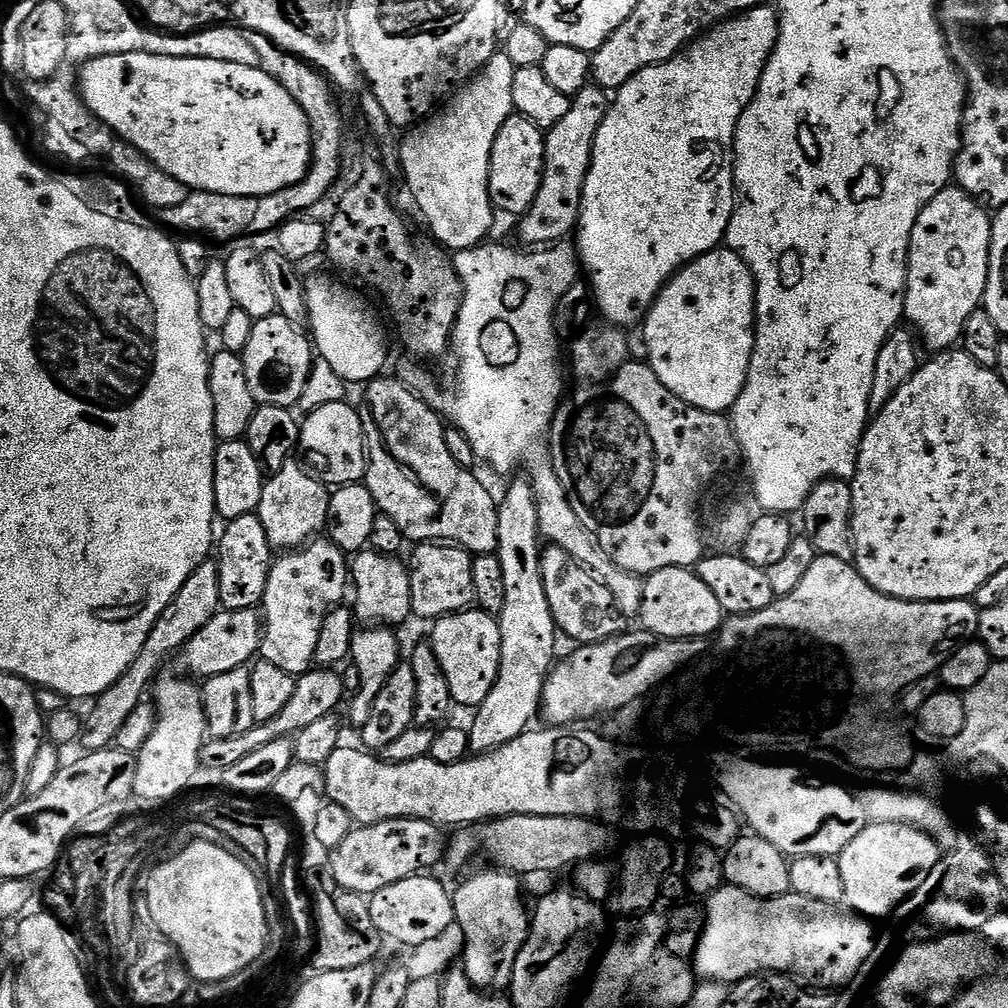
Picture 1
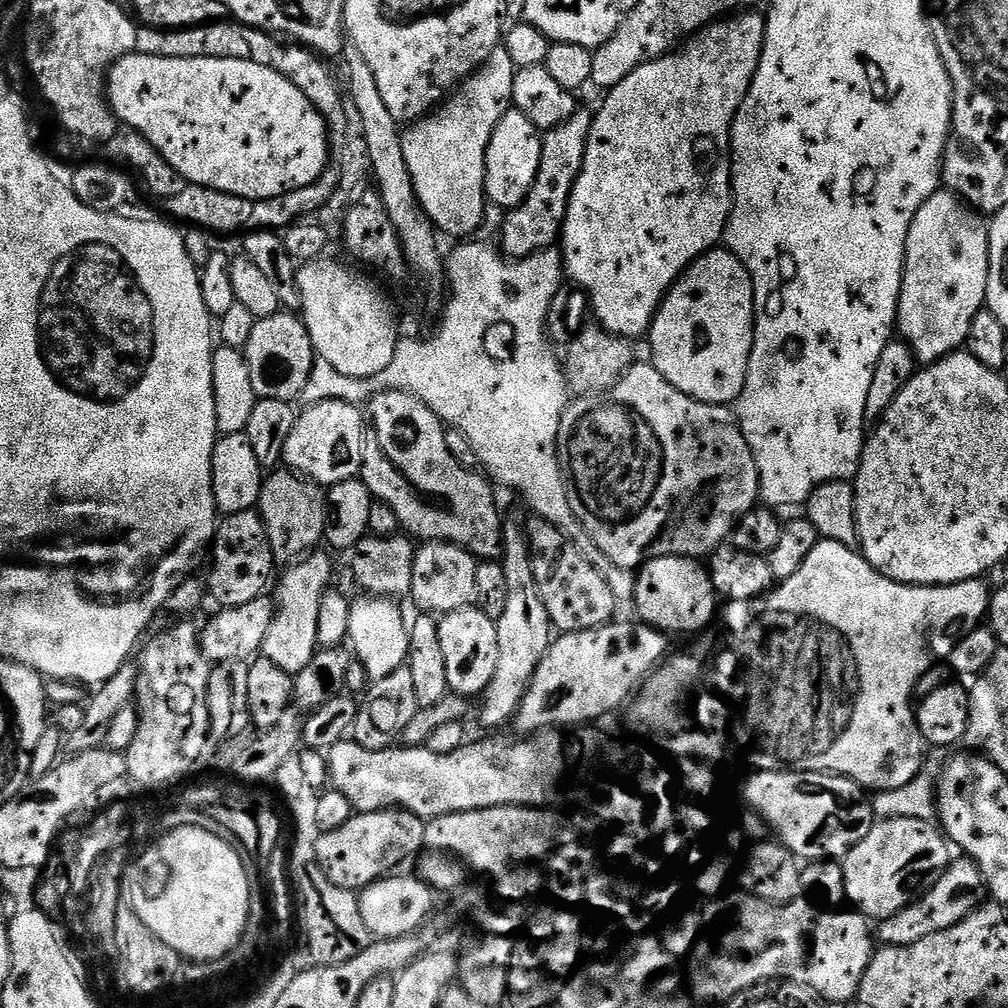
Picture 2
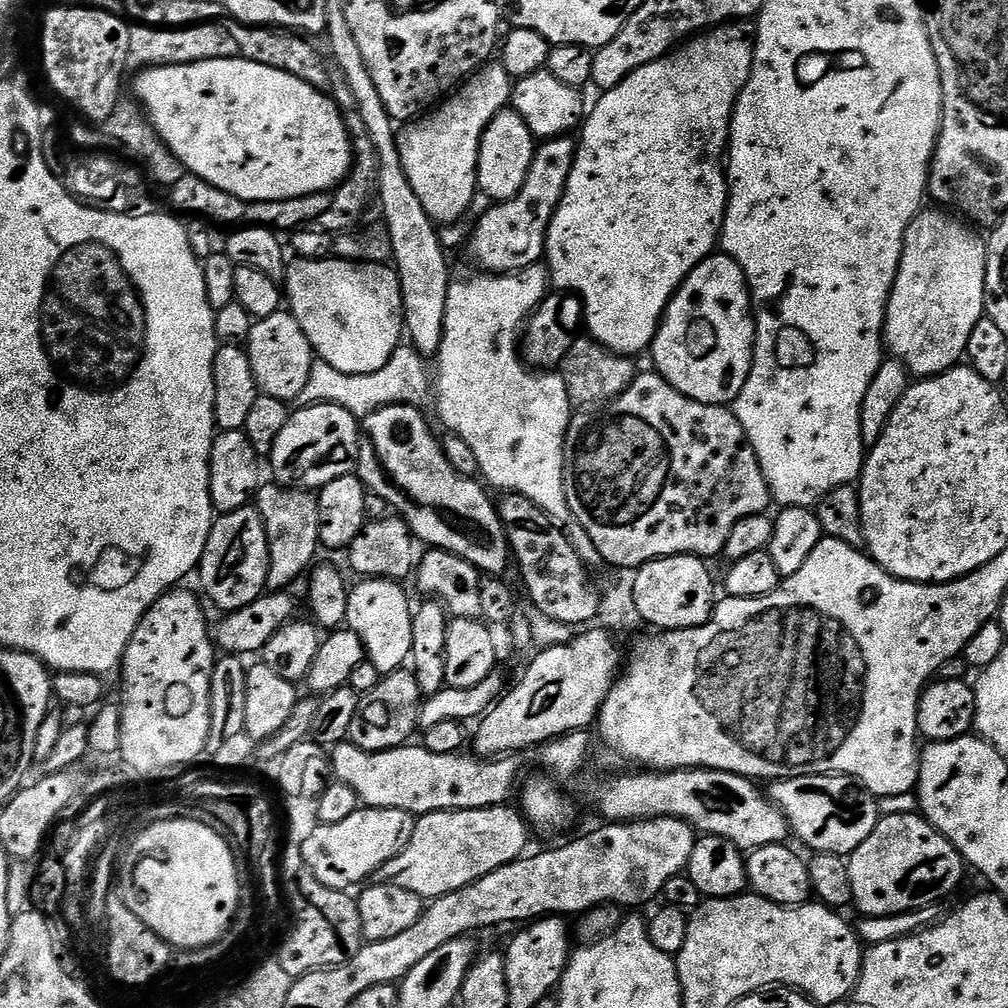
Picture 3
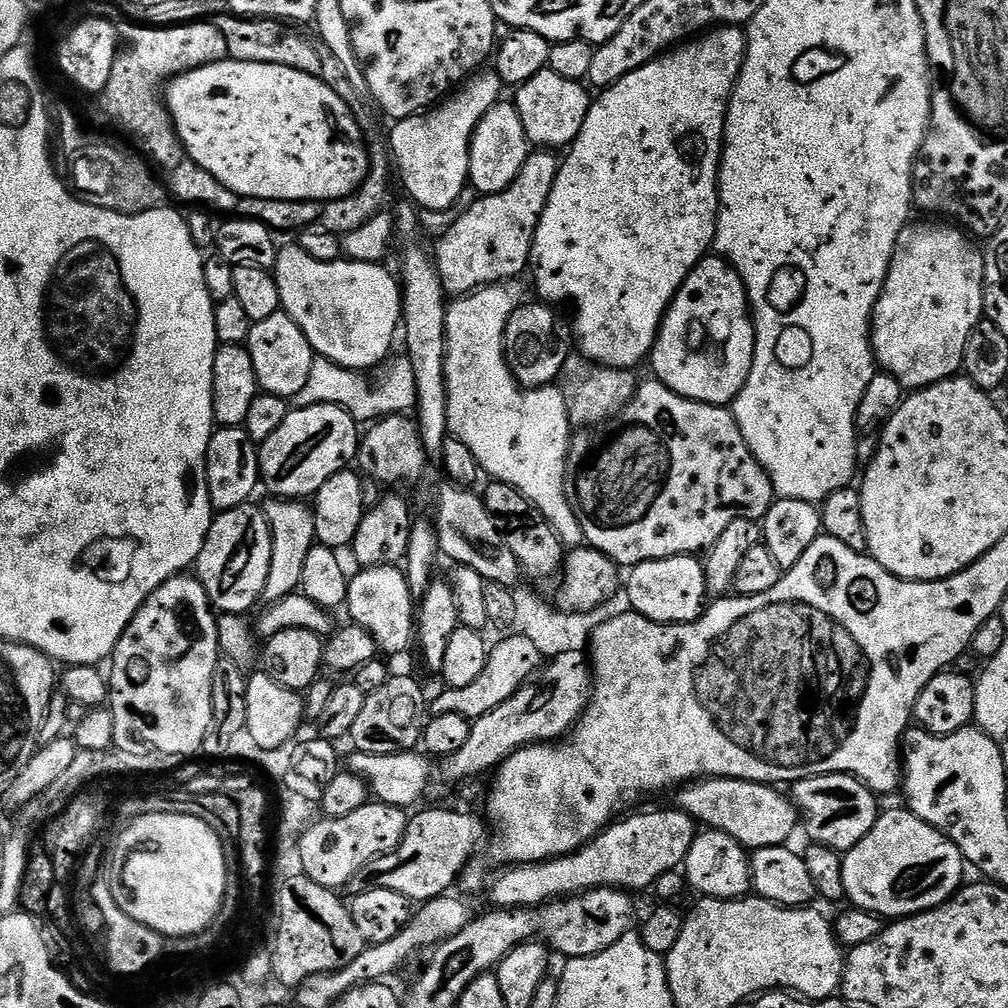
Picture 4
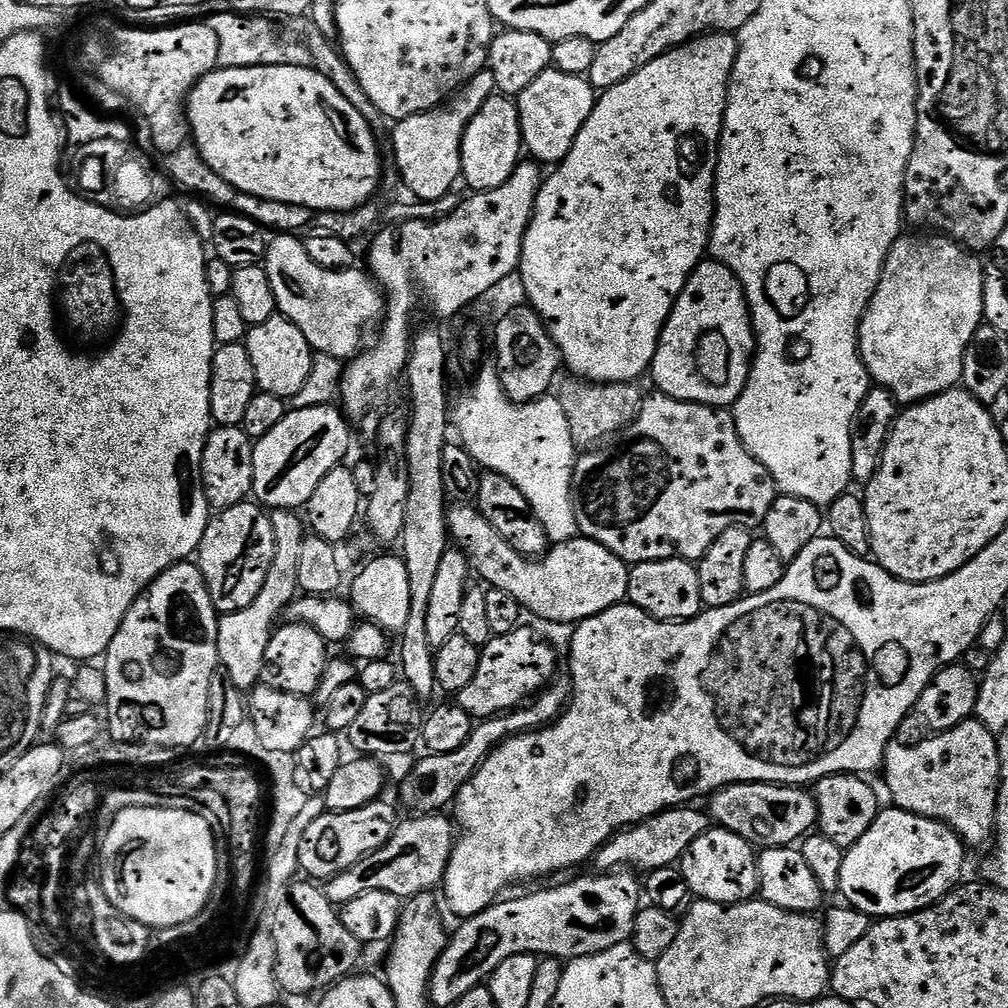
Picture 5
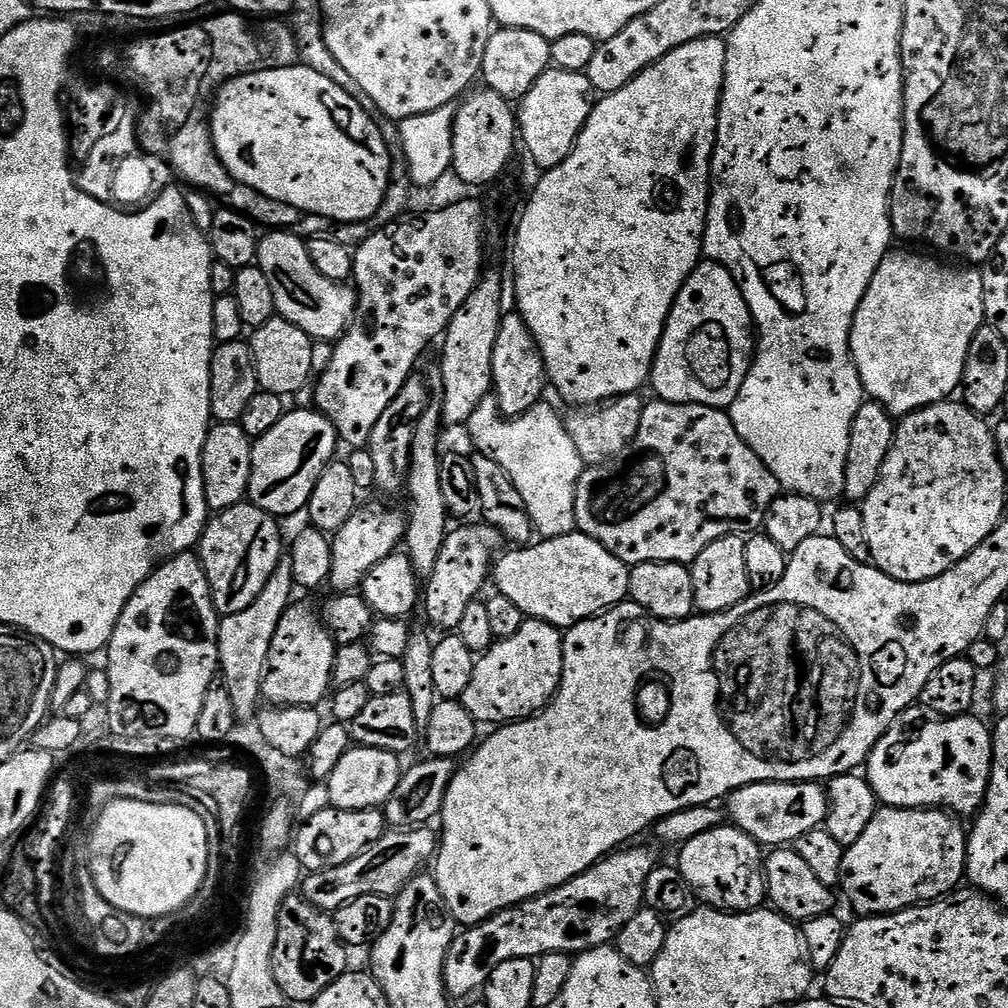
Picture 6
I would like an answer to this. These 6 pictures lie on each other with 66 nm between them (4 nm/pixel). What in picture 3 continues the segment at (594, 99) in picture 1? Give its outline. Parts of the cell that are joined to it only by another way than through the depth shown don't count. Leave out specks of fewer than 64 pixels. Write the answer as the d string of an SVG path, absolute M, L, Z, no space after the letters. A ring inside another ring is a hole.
M558 136L543 141L537 147L526 182L514 198L491 205L492 209L476 224L476 233L468 244L468 252L477 269L488 274L520 272L545 259L544 247L550 222L558 210L570 170L574 166L577 141L568 136Z

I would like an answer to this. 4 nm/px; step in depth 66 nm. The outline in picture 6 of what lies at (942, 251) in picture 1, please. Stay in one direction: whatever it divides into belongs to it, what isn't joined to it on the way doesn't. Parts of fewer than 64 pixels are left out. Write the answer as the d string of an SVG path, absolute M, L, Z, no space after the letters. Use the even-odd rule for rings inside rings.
M896 251L886 253L878 270L874 270L874 278L870 278L870 286L854 314L850 350L865 393L879 401L893 417L903 418L920 408L949 399L952 391L963 385L970 342L974 342L974 334L985 327L986 317L983 271L972 266L943 268L935 255Z

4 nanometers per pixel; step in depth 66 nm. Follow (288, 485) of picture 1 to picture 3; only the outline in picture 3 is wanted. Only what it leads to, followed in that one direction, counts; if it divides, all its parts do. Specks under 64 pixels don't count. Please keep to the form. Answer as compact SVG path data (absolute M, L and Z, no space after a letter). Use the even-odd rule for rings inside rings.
M265 483L257 491L254 506L260 511L268 539L267 591L283 592L291 589L293 587L291 584L313 567L317 559L316 551L321 551L318 496L315 491L305 490L299 486L271 483Z

